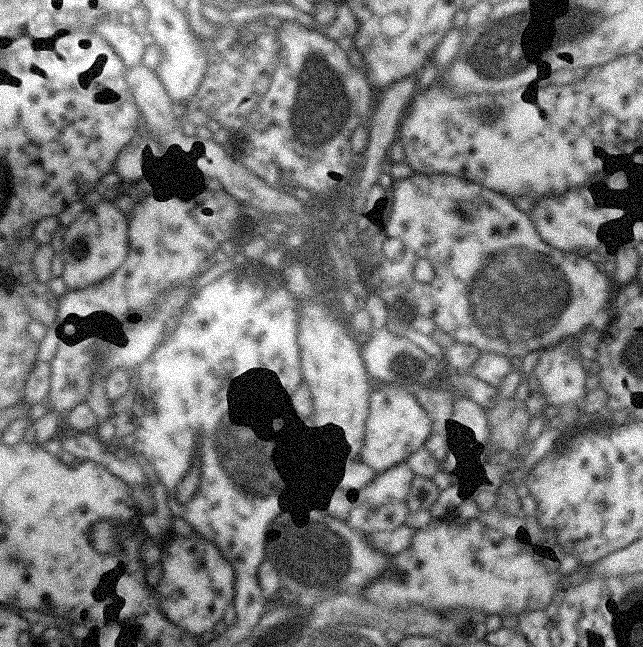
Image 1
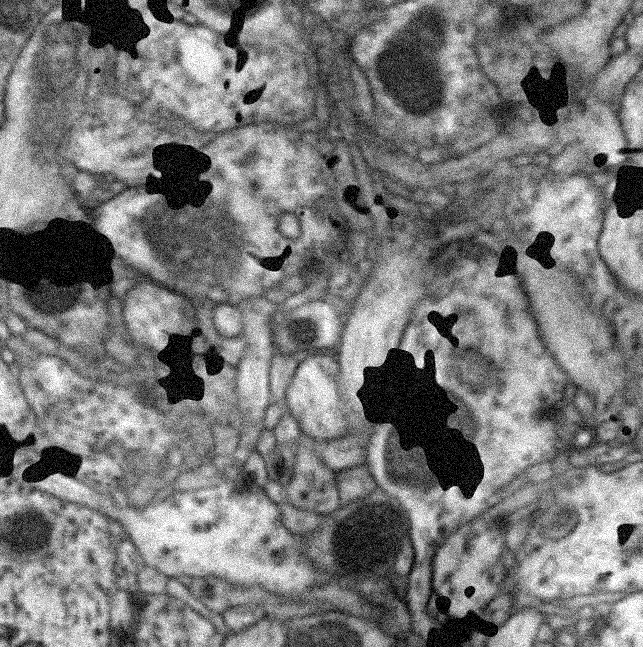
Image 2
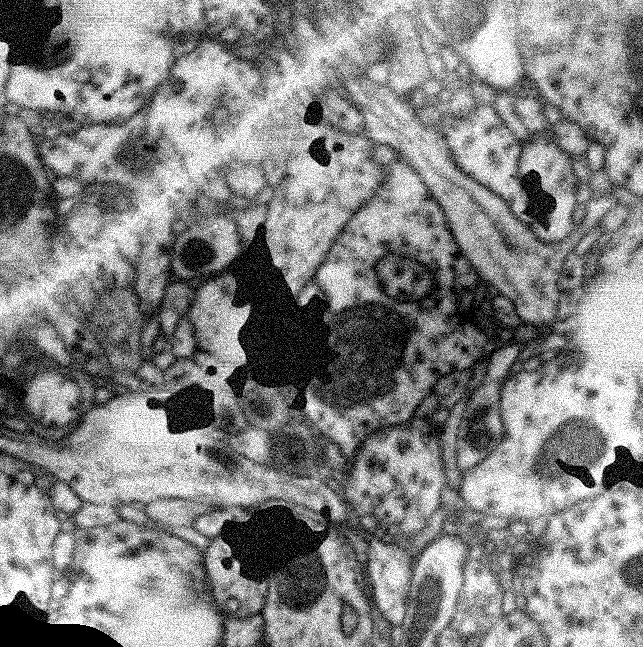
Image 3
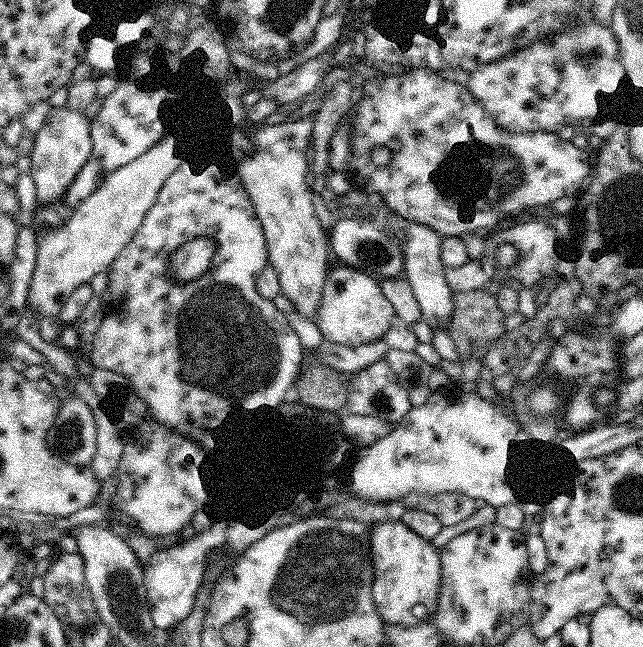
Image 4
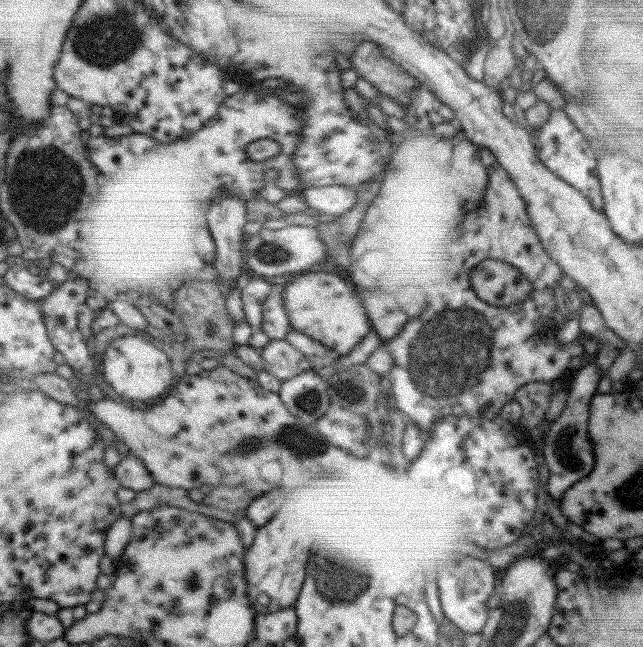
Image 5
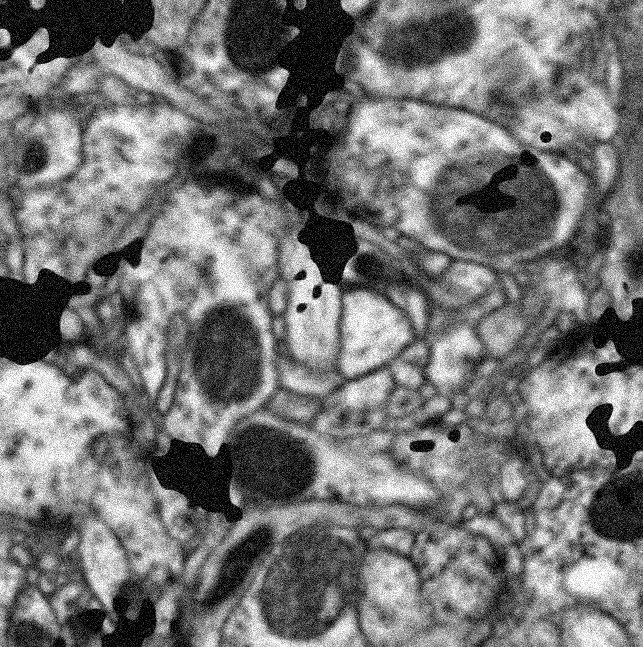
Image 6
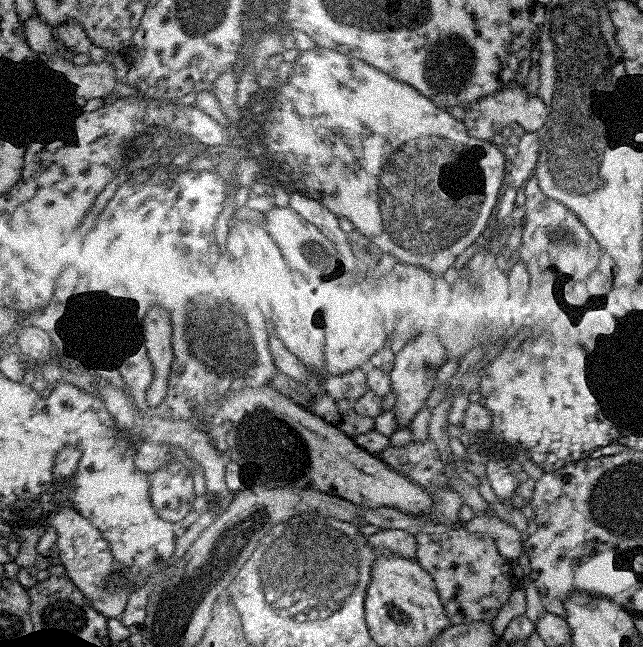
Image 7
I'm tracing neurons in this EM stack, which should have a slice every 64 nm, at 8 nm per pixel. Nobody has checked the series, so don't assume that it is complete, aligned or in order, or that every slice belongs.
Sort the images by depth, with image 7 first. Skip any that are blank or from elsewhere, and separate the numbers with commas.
7, 6, 1, 2, 4, 3, 5

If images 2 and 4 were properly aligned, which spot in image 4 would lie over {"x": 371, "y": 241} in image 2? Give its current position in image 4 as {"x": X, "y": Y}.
{"x": 306, "y": 154}

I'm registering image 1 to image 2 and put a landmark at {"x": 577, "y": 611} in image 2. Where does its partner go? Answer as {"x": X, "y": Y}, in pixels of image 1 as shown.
{"x": 65, "y": 632}

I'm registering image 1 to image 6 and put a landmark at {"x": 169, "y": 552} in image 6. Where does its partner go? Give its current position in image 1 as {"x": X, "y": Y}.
{"x": 187, "y": 638}

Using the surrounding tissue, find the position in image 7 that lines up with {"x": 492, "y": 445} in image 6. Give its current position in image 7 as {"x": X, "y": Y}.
{"x": 469, "y": 446}

